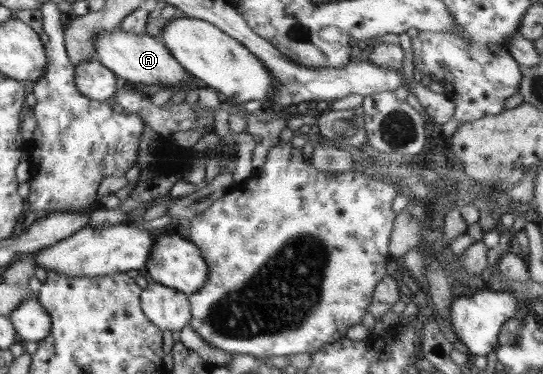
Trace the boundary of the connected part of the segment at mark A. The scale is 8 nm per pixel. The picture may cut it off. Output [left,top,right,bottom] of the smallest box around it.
[94,27,194,88]

